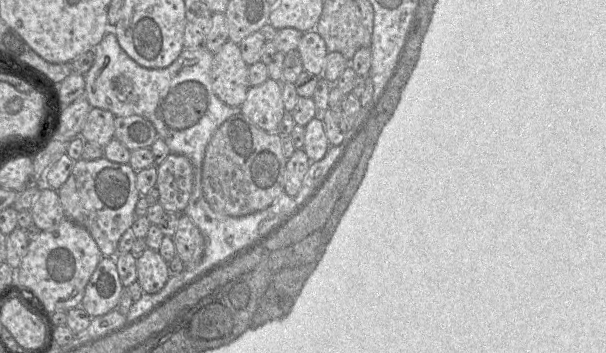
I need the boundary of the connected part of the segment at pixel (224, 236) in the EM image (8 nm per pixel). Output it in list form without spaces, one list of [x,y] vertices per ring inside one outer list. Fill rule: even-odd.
[[[195,167],[193,191],[185,209],[188,211],[191,221],[199,228],[204,237],[205,249],[203,257],[193,269],[185,269],[180,274],[170,277],[165,286],[159,292],[154,294],[143,293],[141,298],[131,306],[128,314],[126,315],[127,322],[129,323],[138,320],[139,317],[148,312],[155,306],[155,304],[164,299],[171,292],[178,289],[183,284],[186,284],[194,277],[201,276],[235,250],[258,239],[266,231],[271,229],[288,214],[290,214],[294,209],[295,204],[296,201],[294,197],[282,192],[269,206],[263,210],[240,217],[231,217],[219,214],[213,211],[203,198],[201,189],[201,167]]]

